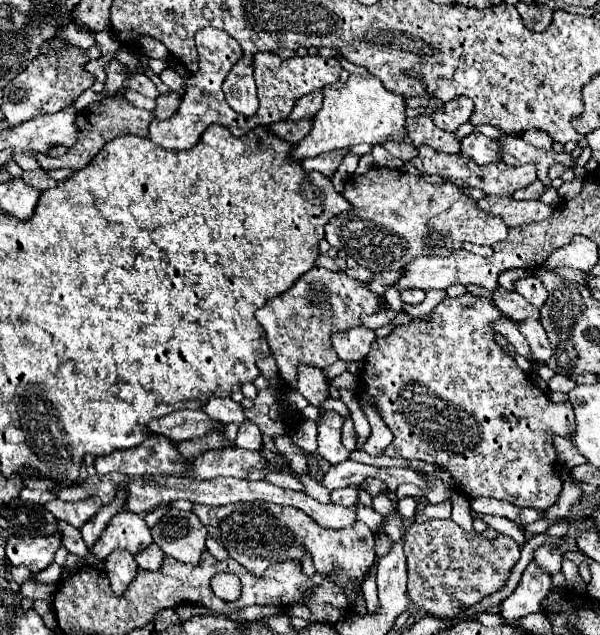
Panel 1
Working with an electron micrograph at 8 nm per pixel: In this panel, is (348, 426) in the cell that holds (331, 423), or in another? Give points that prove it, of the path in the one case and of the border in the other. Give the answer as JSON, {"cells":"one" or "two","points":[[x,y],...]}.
{"cells":"two","points":[[343,417],[341,441],[343,446],[346,447],[346,450],[349,450],[350,452]]}

